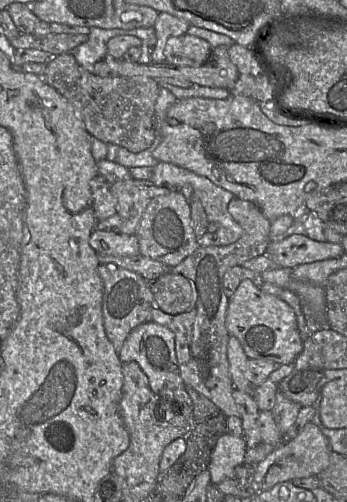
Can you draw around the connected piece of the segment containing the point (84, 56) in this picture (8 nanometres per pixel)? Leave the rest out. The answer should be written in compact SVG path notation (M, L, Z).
M98 27L90 28L88 41L79 45L70 51L70 53L72 53L81 67L88 72L95 74L95 64L108 55L108 41L112 37L125 35L125 32L132 32L132 30L102 29Z

